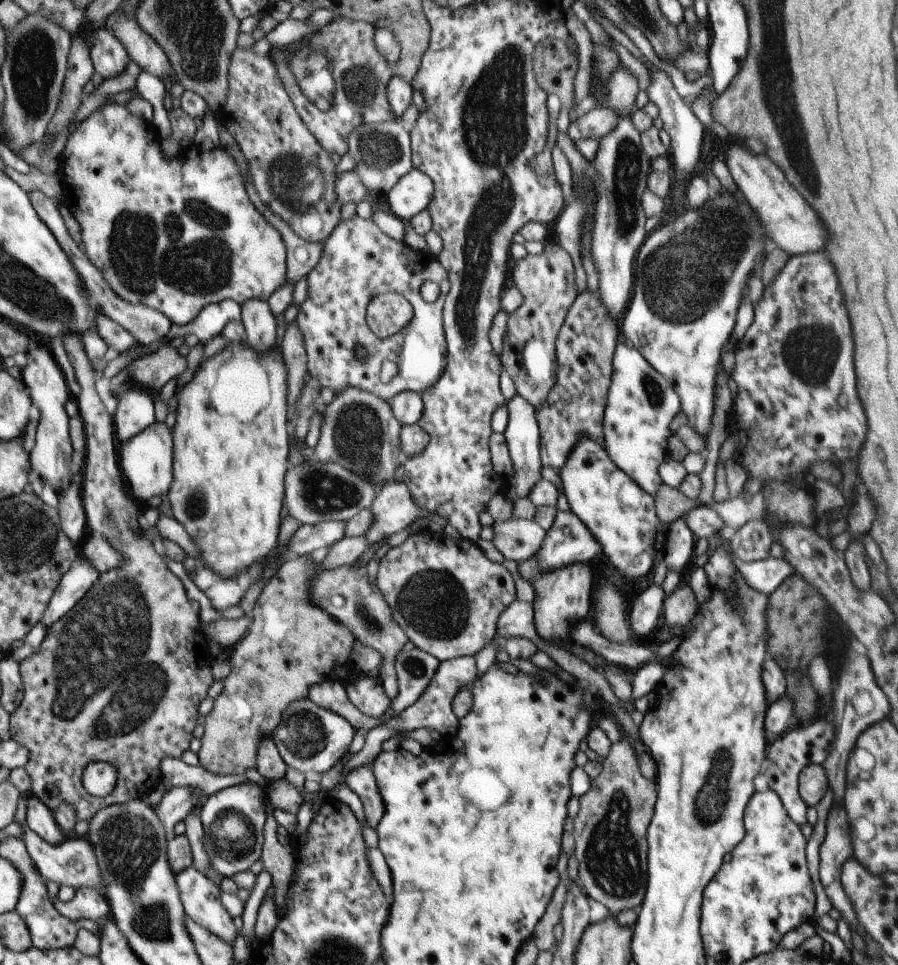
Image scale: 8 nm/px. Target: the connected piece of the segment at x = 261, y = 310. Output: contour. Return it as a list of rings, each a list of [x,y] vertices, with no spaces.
[[[249,299],[241,303],[240,321],[244,326],[246,345],[259,352],[273,348],[276,320],[266,300]]]

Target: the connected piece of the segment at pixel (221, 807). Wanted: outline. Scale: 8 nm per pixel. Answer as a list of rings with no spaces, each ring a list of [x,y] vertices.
[[[284,778],[267,783],[265,788],[251,781],[241,783],[237,780],[231,786],[210,794],[202,802],[198,816],[202,822],[203,848],[211,866],[222,877],[228,878],[231,878],[236,872],[249,869],[260,858],[262,830],[271,806],[295,816],[303,802],[297,788]]]

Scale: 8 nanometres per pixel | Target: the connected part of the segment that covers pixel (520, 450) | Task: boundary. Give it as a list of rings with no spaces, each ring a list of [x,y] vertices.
[[[515,393],[504,405],[507,408],[508,419],[503,435],[514,473],[507,480],[509,486],[507,492],[503,493],[514,501],[526,497],[533,484],[541,478],[539,476],[539,468],[542,466],[539,456],[539,431],[536,410],[522,396]]]

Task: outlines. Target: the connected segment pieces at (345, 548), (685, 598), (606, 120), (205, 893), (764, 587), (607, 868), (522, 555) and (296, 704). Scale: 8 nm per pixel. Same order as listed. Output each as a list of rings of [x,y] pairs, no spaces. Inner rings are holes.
[[[341,537],[332,544],[322,560],[322,568],[332,571],[337,567],[351,567],[359,558],[363,557],[368,548],[365,537]]]
[[[687,574],[682,575],[679,584],[662,600],[663,620],[669,626],[683,626],[695,612],[695,598],[687,584]]]
[[[596,105],[575,121],[571,121],[566,133],[573,142],[583,138],[598,141],[616,125],[617,119],[618,116],[612,110]]]
[[[192,864],[174,875],[186,916],[212,932],[212,935],[232,944],[237,931],[232,918],[218,900],[220,889]]]
[[[729,549],[727,553],[731,563],[743,575],[748,587],[763,594],[772,593],[779,586],[779,582],[787,578],[787,574],[794,572],[794,566],[791,566],[787,559],[767,557],[767,560],[746,563],[737,558],[732,550]]]
[[[617,723],[622,740],[610,746],[600,773],[590,779],[589,790],[578,798],[579,810],[572,819],[572,855],[578,862],[575,881],[587,897],[603,904],[611,915],[635,908],[631,904],[641,904],[643,900],[647,882],[646,828],[656,799],[656,783],[640,776],[628,734]]]
[[[510,517],[492,524],[491,544],[505,559],[516,563],[535,555],[543,537],[544,530],[533,519]]]
[[[309,697],[290,702],[280,716],[280,722],[272,730],[271,738],[281,760],[304,774],[304,780],[320,780],[323,772],[339,761],[346,753],[354,734],[354,728],[342,716],[332,710],[321,708]]]

